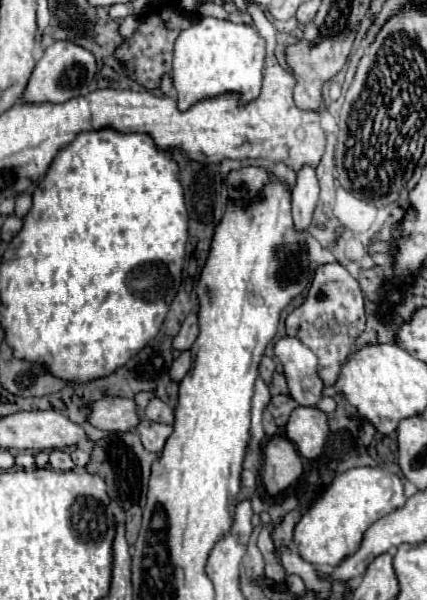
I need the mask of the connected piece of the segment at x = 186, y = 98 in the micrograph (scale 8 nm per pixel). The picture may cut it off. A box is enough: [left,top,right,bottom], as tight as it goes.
[172,18,266,110]

